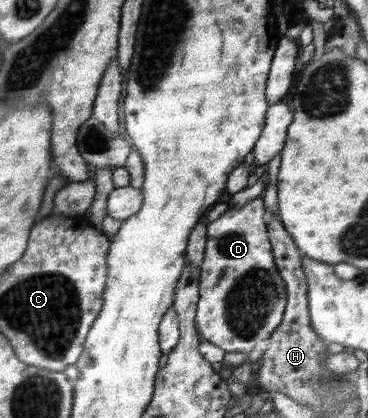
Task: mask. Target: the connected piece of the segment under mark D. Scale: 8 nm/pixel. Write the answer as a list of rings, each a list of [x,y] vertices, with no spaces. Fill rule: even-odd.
[[[260,196],[242,207],[231,207],[224,215],[207,223],[197,324],[202,339],[226,352],[249,353],[258,341],[270,338],[284,319],[288,295],[269,243],[266,214],[268,209]]]

